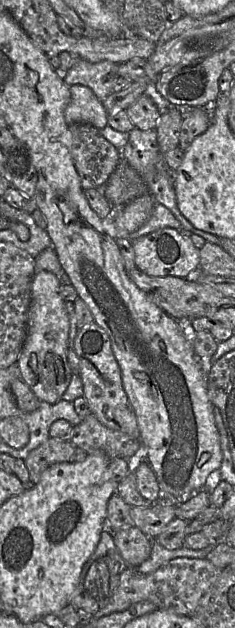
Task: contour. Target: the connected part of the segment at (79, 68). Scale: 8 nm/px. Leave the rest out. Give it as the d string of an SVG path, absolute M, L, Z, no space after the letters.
M80 59L67 71L64 82L71 85L89 87L102 101L114 92L114 85L119 76L119 64L104 60L92 63Z

